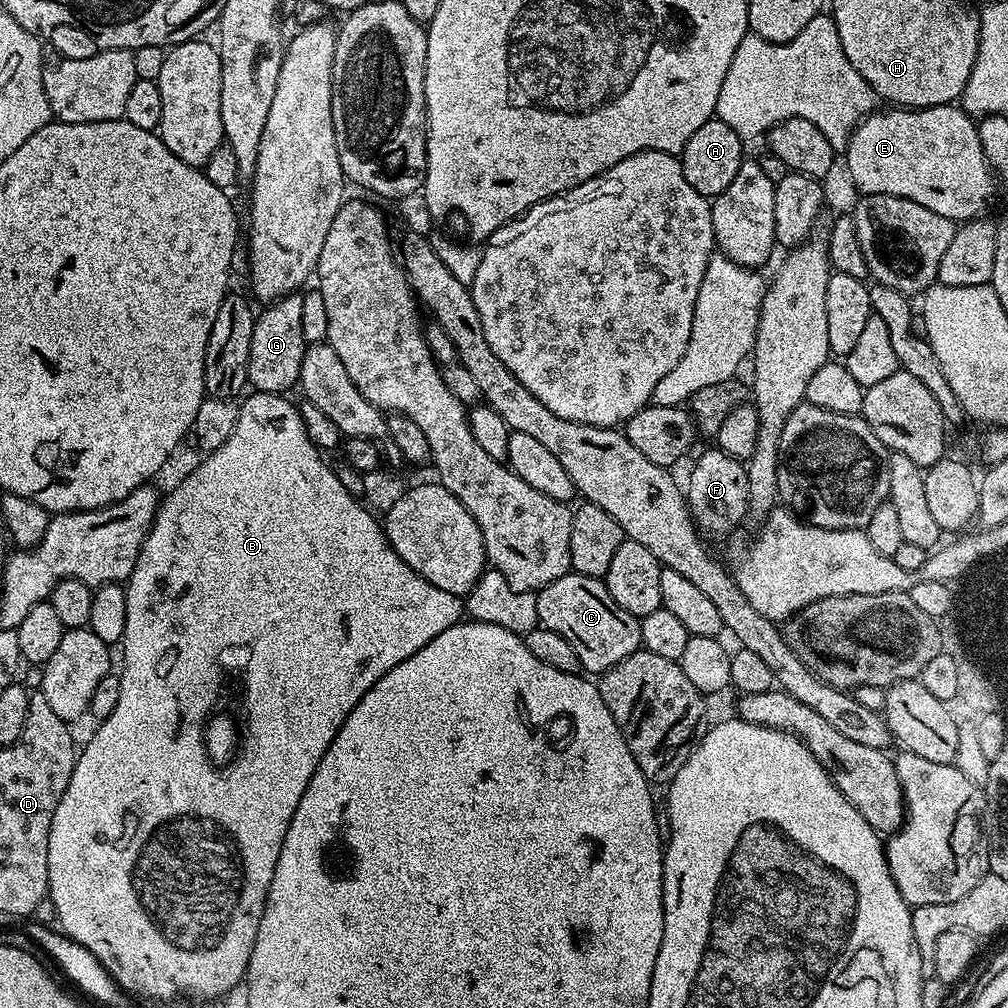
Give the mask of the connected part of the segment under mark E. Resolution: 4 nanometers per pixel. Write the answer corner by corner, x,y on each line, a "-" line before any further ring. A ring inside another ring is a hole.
956,104
920,109
885,109
882,112
880,112
881,110
873,111
871,115
864,117
857,124
848,140
844,151
844,163
847,169
850,170
853,187
863,195
890,194
891,196
910,198
911,201
918,202
919,205
926,207
928,210
933,210
933,212
940,214
942,217
950,218
954,222
963,222
981,217
985,213
983,211
987,208
998,182
995,173
988,165
985,152
982,150
981,139
978,137
979,125
975,122
975,119

